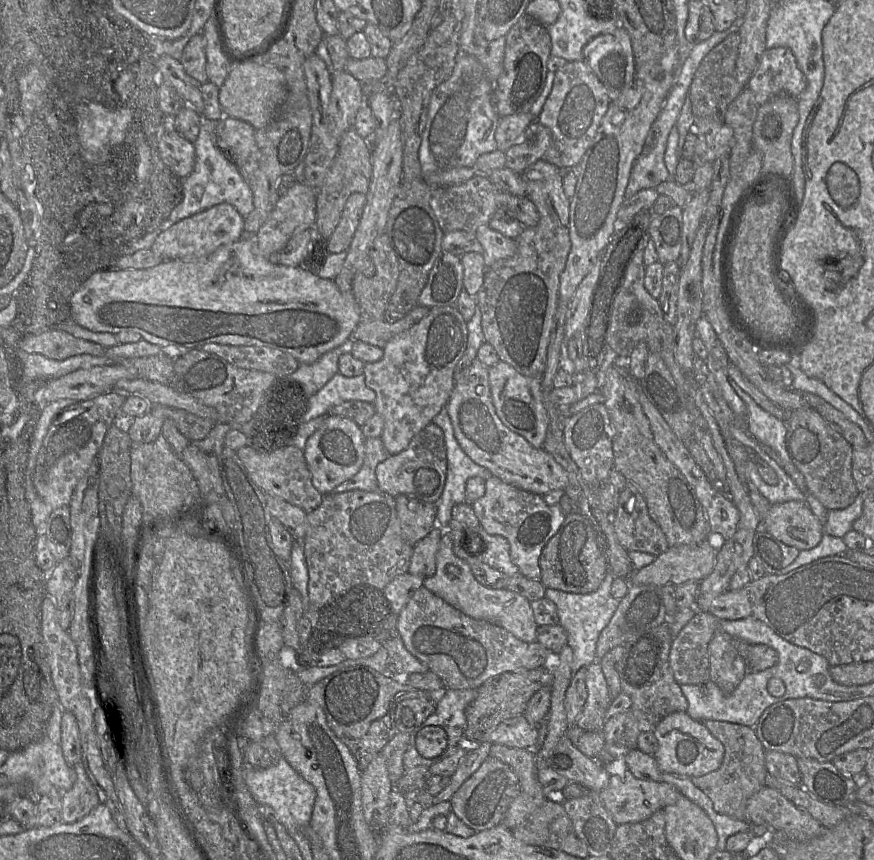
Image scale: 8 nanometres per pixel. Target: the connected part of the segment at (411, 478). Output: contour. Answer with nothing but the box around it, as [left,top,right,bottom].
[375,423,447,504]

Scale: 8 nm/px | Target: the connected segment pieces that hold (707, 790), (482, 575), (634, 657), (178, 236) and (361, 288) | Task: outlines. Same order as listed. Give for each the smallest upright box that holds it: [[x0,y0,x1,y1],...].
[[689,720,768,821],[447,520,518,589],[616,622,687,753],[151,203,244,260],[352,232,430,348]]

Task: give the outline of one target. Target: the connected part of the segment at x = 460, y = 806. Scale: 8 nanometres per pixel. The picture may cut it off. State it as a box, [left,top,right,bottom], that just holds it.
[450,756,519,832]

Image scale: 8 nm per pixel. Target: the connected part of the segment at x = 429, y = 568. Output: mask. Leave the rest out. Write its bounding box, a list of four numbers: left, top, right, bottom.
[408,526,443,578]

